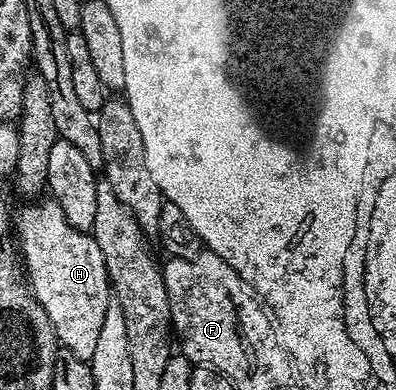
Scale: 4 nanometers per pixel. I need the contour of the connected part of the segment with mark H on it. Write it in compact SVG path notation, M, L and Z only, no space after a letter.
M50 199L24 207L19 215L19 241L23 247L21 259L25 264L25 280L31 286L31 294L37 299L37 303L45 307L45 315L49 315L49 323L53 323L53 331L60 346L73 351L73 355L81 360L90 362L97 347L101 323L105 320L105 311L113 299L111 280L107 277L101 247L97 247L90 232L73 228L69 219L65 219L61 207L57 207L57 203Z

